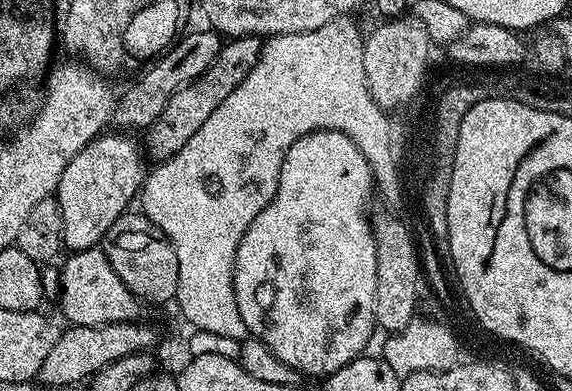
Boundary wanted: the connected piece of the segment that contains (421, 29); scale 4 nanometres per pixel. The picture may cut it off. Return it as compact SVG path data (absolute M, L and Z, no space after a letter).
M413 16L392 18L381 23L364 38L364 76L368 76L368 92L381 110L395 112L418 94L426 78L432 43L425 26Z

